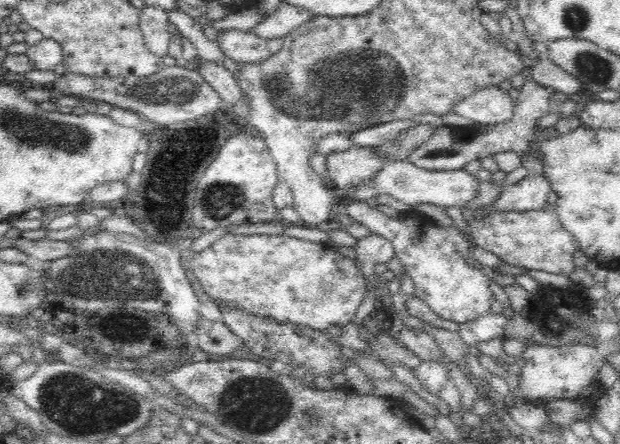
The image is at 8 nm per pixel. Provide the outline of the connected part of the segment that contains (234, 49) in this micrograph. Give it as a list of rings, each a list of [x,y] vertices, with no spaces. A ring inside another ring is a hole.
[[[221,29],[217,31],[217,43],[226,57],[233,61],[247,64],[258,64],[265,61],[271,54],[267,47],[267,39],[254,32],[237,29]]]

